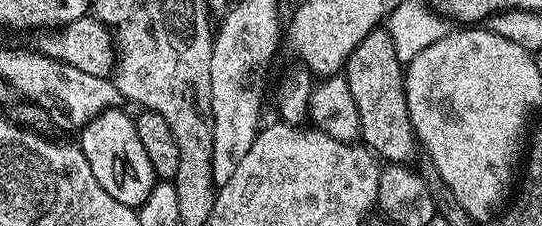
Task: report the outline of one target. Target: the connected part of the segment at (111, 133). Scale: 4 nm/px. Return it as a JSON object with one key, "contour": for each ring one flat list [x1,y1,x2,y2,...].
{"contour":[[120,107,108,108,80,129,79,147,87,158,91,174,95,174,99,186,103,186,103,190,107,190,107,194,111,194,115,202,123,202,128,208,137,210,143,202,147,202,155,177,151,161,143,150,143,142,139,142,134,117,121,111]]}

